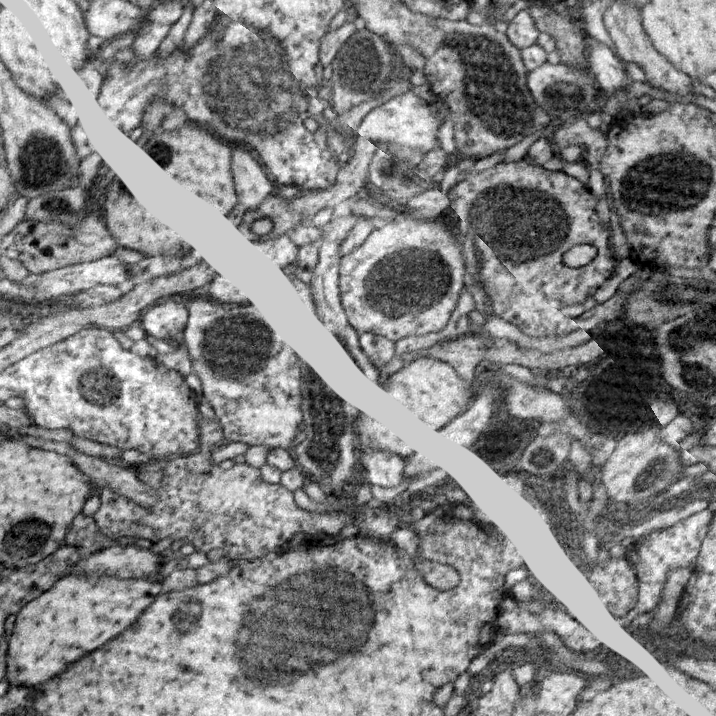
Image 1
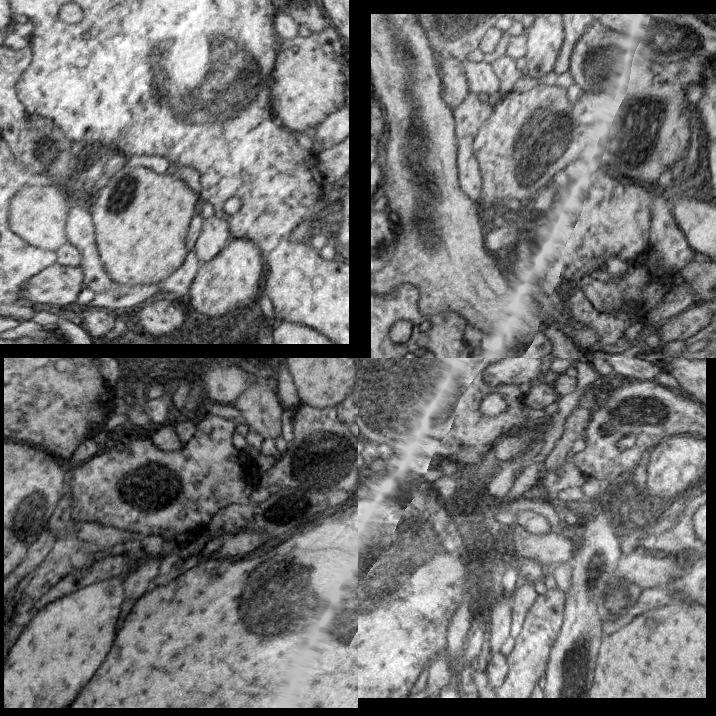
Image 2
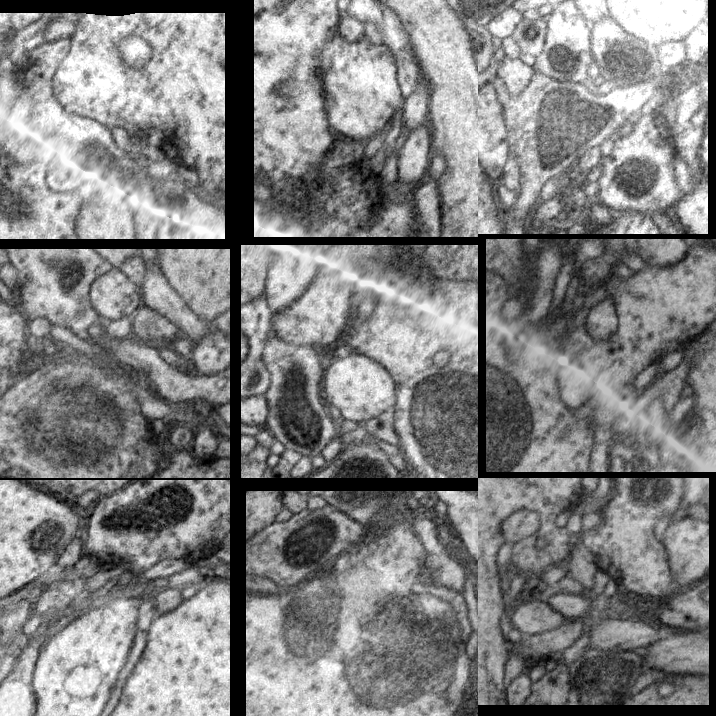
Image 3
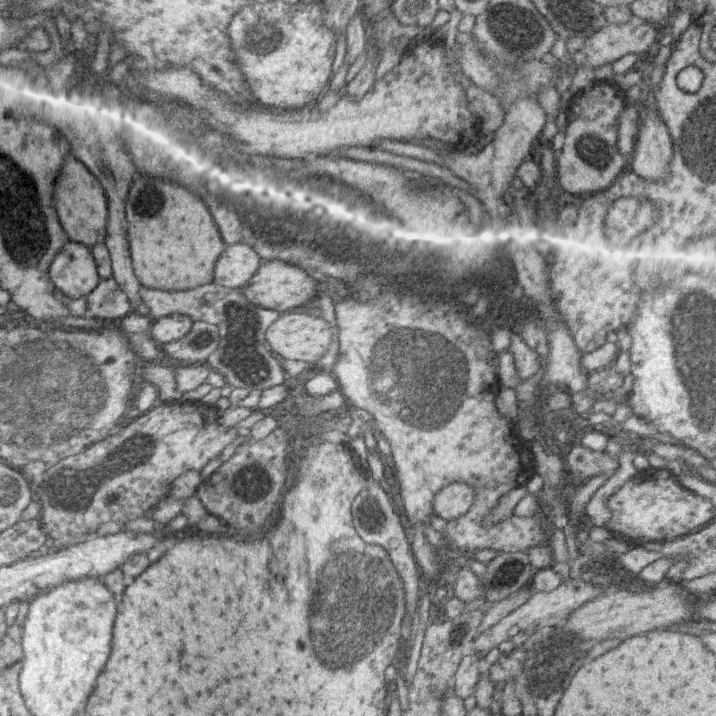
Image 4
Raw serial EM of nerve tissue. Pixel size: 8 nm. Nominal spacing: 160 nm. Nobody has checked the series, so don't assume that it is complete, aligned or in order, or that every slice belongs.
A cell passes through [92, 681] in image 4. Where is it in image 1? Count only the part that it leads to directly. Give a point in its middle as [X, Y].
[78, 615]

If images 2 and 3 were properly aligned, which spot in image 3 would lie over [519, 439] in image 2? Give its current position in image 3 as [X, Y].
[548, 511]

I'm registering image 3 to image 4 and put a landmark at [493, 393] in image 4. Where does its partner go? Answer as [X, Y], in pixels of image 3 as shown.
[552, 427]

